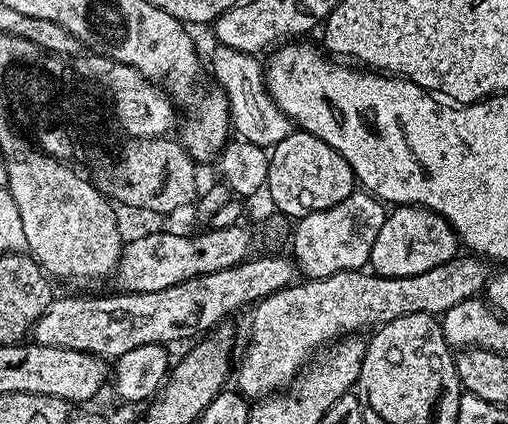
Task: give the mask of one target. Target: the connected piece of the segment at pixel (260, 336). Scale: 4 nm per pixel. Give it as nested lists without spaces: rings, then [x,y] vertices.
[[[456,255],[452,261],[441,263],[441,267],[433,267],[433,271],[421,271],[421,275],[381,277],[378,273],[370,271],[352,271],[328,277],[303,279],[269,295],[250,310],[251,330],[247,333],[247,346],[243,349],[243,358],[240,361],[238,358],[237,368],[233,373],[233,381],[239,384],[238,392],[247,399],[262,399],[278,394],[295,384],[300,374],[304,372],[305,366],[312,360],[310,357],[322,345],[330,346],[356,331],[363,331],[359,329],[370,330],[372,327],[384,325],[386,321],[401,319],[401,315],[414,313],[442,315],[449,311],[449,307],[461,303],[461,299],[480,296],[489,280],[488,262],[478,255],[463,256]]]

